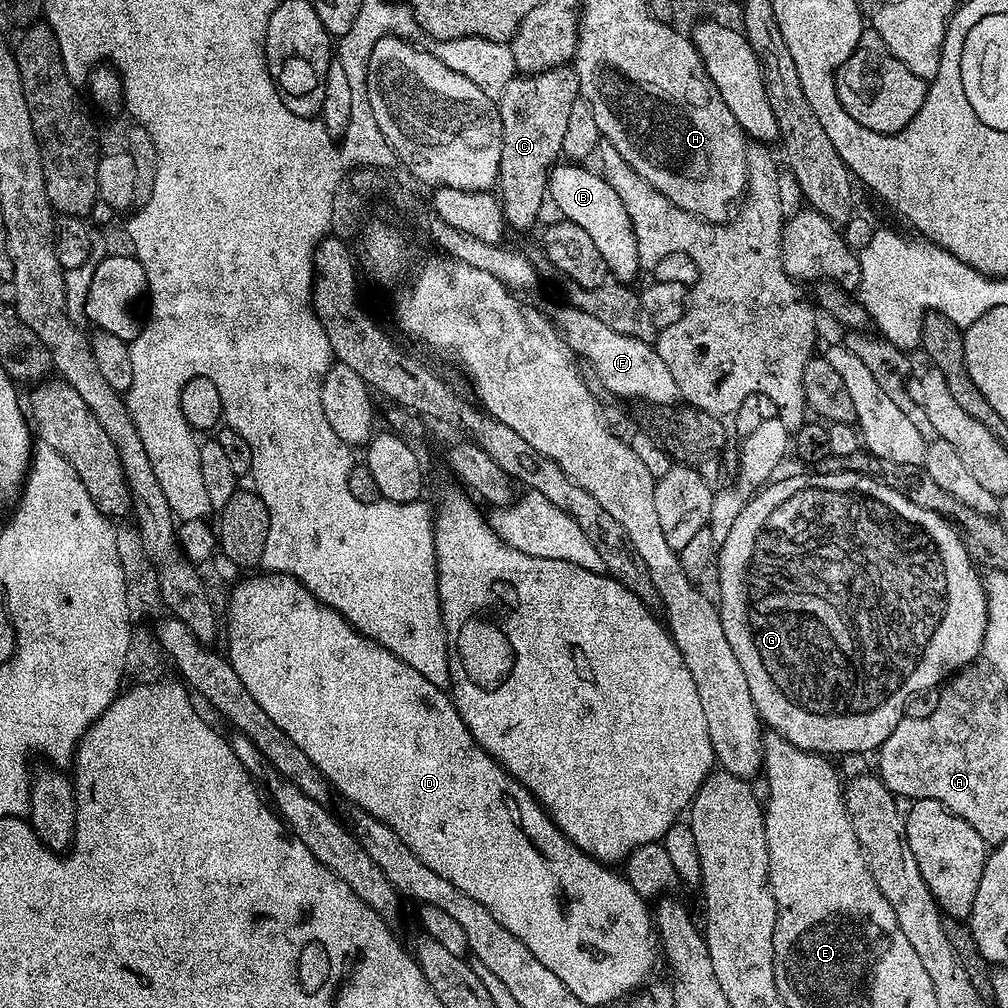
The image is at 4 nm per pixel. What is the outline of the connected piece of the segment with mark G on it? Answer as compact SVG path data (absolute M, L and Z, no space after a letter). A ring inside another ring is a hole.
M817 471L816 476L788 476L785 480L769 483L767 486L760 488L758 492L752 496L748 504L738 518L734 521L734 526L730 529L730 534L726 537L726 542L722 543L718 555L714 560L714 576L720 579L720 600L718 599L718 607L720 610L720 621L722 622L722 630L726 632L726 642L730 642L730 650L734 650L735 657L738 658L739 665L742 666L742 674L746 674L746 682L750 682L750 698L754 698L754 706L756 713L760 715L761 721L771 731L776 732L786 742L801 748L803 752L814 752L823 754L828 758L841 758L848 752L863 752L865 754L875 753L884 745L886 738L890 738L890 734L894 730L894 726L898 726L898 722L904 719L904 703L907 696L915 694L918 690L926 690L927 688L936 688L943 685L953 674L960 671L961 668L968 667L981 655L984 647L984 635L986 634L986 626L988 625L988 595L984 592L981 573L978 571L976 564L967 553L964 545L964 537L952 524L949 519L938 515L934 510L923 509L910 502L909 498L904 498L902 494L892 490L888 485L874 479L872 476L866 476L862 473L843 472L824 473Z

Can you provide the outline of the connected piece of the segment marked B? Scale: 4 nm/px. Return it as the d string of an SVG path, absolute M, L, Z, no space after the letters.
M562 162L557 163L555 167L549 171L548 174L548 186L546 189L547 195L550 197L551 203L552 200L556 203L556 208L561 217L565 220L569 220L570 222L574 222L578 226L582 226L582 230L586 230L586 234L590 234L590 238L594 242L594 246L598 246L598 254L602 254L602 258L606 262L606 266L608 267L608 271L610 273L611 279L616 282L632 282L632 279L635 278L636 275L642 272L640 263L638 262L638 248L637 242L634 238L634 226L630 226L630 214L626 214L626 206L622 206L622 198L618 198L618 194L614 194L614 190L610 190L610 186L605 182L603 175L599 171L593 170L591 172L590 169L584 168L588 166L581 166L576 162Z

